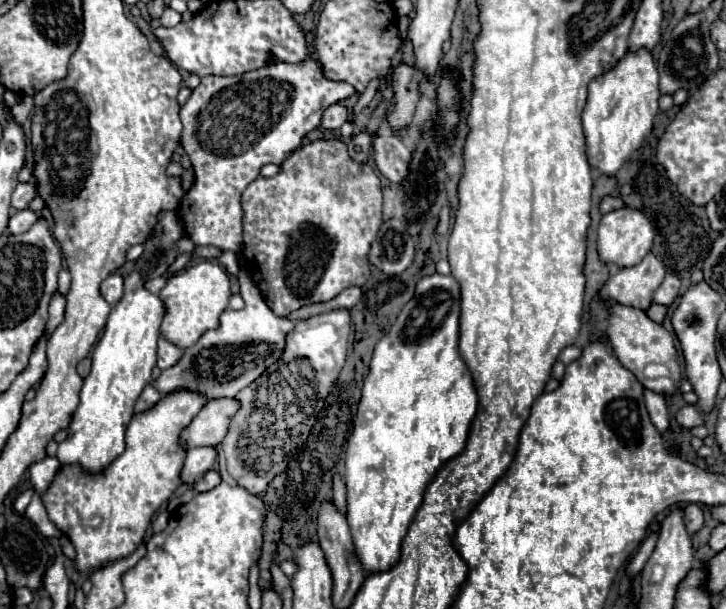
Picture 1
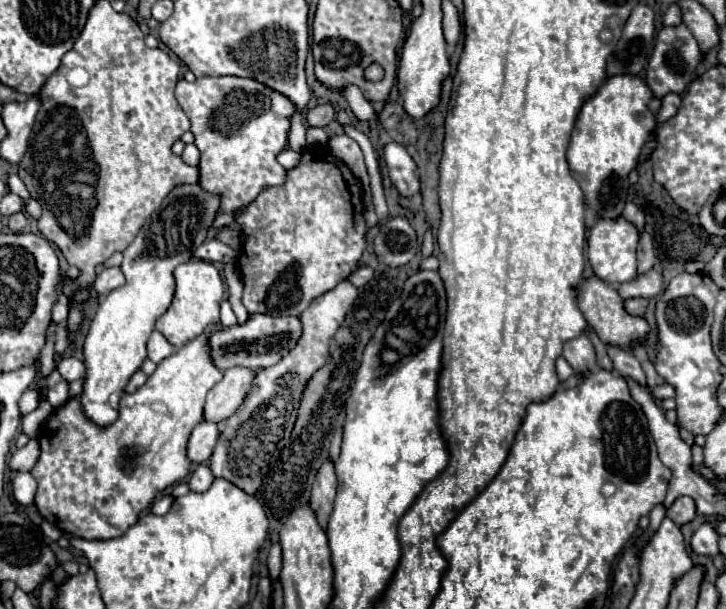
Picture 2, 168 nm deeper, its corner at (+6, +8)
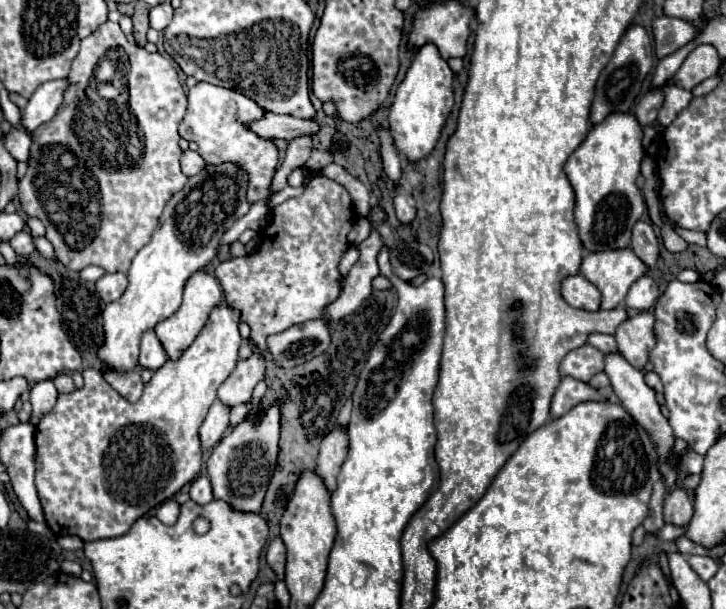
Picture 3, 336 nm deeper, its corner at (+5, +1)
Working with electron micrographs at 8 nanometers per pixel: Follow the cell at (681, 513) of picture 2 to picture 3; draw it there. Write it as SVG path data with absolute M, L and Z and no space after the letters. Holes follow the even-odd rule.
M675 488L669 496L665 496L665 522L675 526L689 526L693 518L693 500L687 496L683 488Z

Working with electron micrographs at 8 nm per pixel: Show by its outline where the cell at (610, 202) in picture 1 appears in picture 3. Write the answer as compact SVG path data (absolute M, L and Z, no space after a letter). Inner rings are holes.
M639 220L633 226L633 234L631 234L631 250L649 266L653 268L657 258L659 258L659 244L657 244L657 236L653 232L653 226Z

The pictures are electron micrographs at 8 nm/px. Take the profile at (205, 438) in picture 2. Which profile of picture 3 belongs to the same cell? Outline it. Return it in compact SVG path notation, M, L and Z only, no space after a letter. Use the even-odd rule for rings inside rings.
M215 400L213 406L209 408L209 414L207 414L205 422L199 428L201 448L203 450L213 448L223 438L227 426L229 426L229 408L225 408L225 404Z

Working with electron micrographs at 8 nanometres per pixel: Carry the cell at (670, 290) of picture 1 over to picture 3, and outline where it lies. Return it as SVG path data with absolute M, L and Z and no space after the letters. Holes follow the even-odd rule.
M643 276L629 288L625 296L625 306L633 310L649 310L657 298L659 298L659 290L655 280L651 276Z

